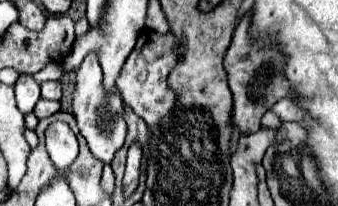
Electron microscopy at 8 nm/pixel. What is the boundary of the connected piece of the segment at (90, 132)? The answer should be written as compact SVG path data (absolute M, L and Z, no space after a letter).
M90 52L84 62L76 70L76 92L74 92L74 104L72 114L78 120L80 134L88 140L88 146L92 154L106 162L112 162L114 152L124 144L126 138L126 124L122 118L122 100L120 96L104 96L102 90L102 68L98 60L98 52Z

